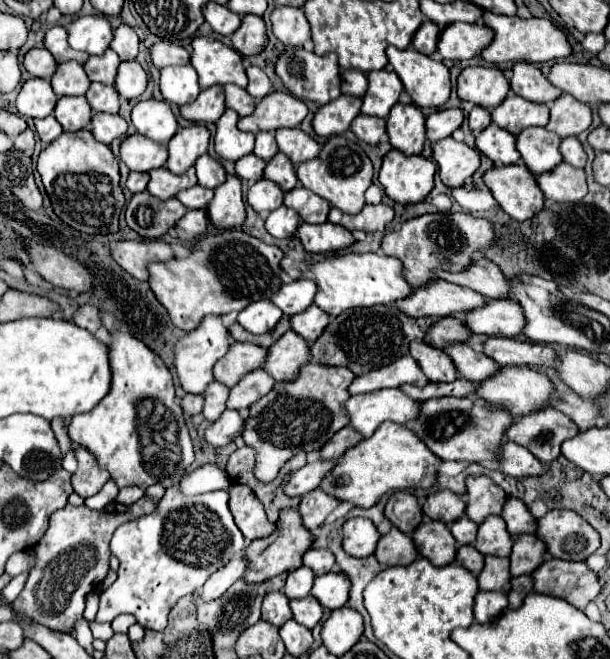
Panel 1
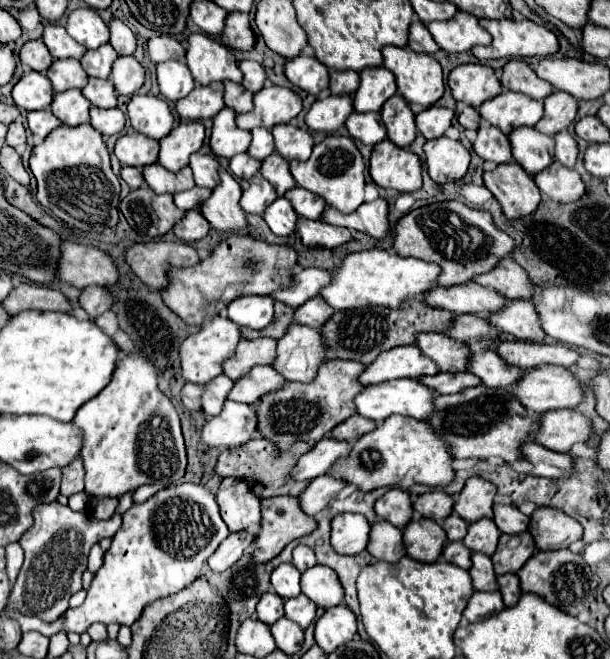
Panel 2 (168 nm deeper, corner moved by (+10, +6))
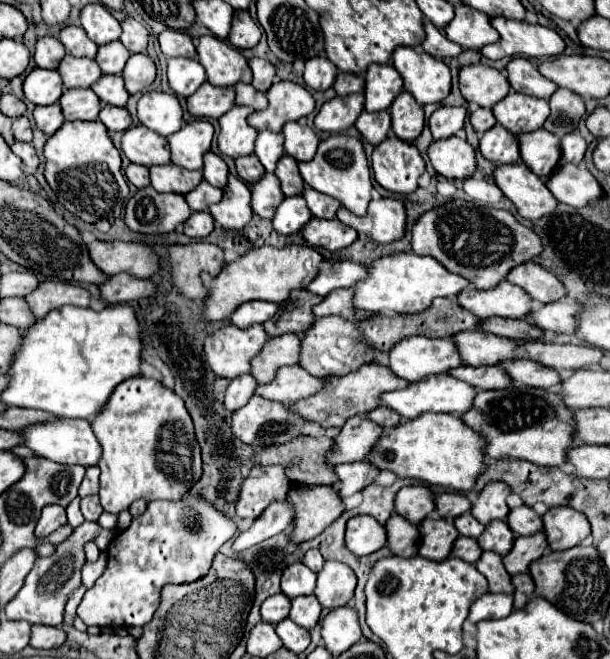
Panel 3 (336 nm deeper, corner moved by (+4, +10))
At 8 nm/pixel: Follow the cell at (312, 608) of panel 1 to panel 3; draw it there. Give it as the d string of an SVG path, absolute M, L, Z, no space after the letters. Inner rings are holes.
M313 594L311 596L299 596L299 598L293 598L291 604L293 606L291 606L289 618L307 630L315 628L315 624L319 622L319 614L321 614L321 604L317 602L317 598Z

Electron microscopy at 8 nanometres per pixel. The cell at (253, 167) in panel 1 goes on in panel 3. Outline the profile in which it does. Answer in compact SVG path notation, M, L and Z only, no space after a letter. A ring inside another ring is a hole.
M255 154L237 158L235 166L237 166L239 180L245 180L247 184L255 184L265 174L265 168L263 168L263 164L259 162L259 158Z

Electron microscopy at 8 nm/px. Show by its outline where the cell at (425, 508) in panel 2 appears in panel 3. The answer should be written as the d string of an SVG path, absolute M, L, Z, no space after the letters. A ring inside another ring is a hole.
M457 492L439 494L439 496L435 498L435 502L437 502L437 512L439 512L439 516L445 518L445 520L455 520L457 516L469 512L471 506L473 506L467 496L457 494Z

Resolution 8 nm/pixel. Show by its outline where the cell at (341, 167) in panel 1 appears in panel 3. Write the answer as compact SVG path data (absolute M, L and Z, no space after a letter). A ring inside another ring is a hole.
M333 134L323 140L317 148L317 154L309 162L299 162L303 180L317 192L333 196L355 216L365 216L367 204L371 202L371 170L363 152L363 144L357 138L345 134Z

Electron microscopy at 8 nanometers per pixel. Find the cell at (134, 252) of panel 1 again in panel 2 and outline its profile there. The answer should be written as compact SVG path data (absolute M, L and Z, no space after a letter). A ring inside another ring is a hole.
M139 242L127 248L125 260L149 288L163 288L167 284L165 266L193 266L199 262L197 252L185 242Z

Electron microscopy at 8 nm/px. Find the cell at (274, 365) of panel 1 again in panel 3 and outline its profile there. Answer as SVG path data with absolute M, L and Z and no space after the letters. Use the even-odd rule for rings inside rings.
M325 316L325 318L317 318L317 322L301 336L299 366L319 378L345 376L349 372L359 370L359 366L363 364L373 364L375 354L377 350L363 340L363 332L359 332L355 322L339 316Z

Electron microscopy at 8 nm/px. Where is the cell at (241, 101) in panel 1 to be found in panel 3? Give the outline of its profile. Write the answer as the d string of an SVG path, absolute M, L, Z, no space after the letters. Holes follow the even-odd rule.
M235 84L235 92L237 92L237 104L239 106L251 106L253 110L263 110L267 108L267 98L263 92L255 90L251 84Z

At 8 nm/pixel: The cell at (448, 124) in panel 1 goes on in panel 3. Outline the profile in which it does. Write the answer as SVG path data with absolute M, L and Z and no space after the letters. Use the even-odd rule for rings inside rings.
M439 106L431 118L429 118L429 128L435 140L455 136L465 122L467 110L465 108L453 108L453 106Z

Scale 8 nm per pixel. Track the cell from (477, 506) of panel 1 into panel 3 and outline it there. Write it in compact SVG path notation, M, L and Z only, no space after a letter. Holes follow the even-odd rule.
M491 482L483 488L479 494L477 504L473 504L471 514L481 524L491 524L491 520L505 520L509 514L507 496L511 494L511 488L505 482Z

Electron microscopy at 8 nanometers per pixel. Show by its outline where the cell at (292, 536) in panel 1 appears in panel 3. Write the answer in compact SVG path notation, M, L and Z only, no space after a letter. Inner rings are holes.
M295 486L287 498L295 508L291 538L297 544L319 536L345 512L339 492L331 486Z

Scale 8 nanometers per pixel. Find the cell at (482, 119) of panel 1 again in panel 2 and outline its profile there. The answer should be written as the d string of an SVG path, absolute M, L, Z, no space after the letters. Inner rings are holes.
M467 106L457 118L459 118L459 124L461 124L465 130L466 137L473 142L477 137L477 128L479 128L479 120L481 120L477 108Z

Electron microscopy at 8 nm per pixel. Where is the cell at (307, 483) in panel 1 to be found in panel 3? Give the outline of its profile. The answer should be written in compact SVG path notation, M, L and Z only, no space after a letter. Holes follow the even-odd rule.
M365 416L349 418L341 428L341 434L335 438L335 448L327 454L327 460L333 466L363 460L365 456L369 456L383 434L385 430Z

